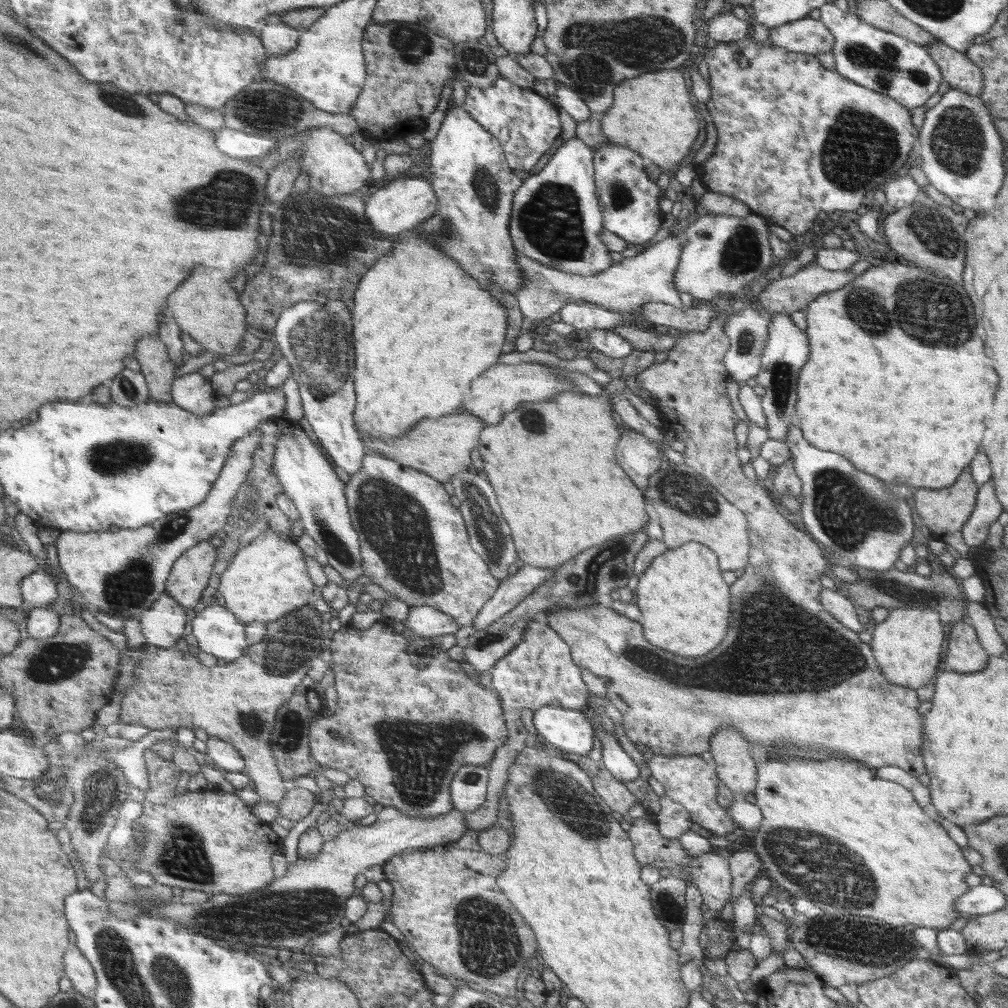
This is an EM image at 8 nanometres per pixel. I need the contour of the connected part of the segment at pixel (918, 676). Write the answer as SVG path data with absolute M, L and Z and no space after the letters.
M908 606L891 610L883 622L876 624L869 646L890 684L919 690L930 682L940 662L940 644L944 642L940 621L938 612L930 606Z

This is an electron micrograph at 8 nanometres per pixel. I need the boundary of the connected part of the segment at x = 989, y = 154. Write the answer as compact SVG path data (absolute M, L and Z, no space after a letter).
M951 88L942 94L938 104L927 110L920 128L918 156L922 158L922 172L930 186L958 206L974 212L994 206L994 198L1006 176L1003 138L996 129L995 120L979 96Z

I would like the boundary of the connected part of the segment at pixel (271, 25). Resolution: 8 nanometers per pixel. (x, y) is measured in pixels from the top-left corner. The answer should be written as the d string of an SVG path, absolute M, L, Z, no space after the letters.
M267 22L258 31L259 38L271 55L284 56L297 48L301 31L292 28L289 23Z

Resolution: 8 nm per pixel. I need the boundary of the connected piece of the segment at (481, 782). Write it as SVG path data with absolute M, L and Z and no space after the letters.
M464 765L451 781L452 806L462 812L472 812L487 797L489 770L484 765Z

